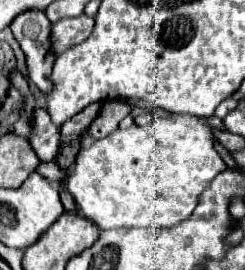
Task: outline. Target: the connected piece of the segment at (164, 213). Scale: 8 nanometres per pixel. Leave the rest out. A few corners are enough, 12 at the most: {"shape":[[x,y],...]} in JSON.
{"shape":[[208,119],[116,129],[66,189],[98,229],[172,227],[226,163]]}

